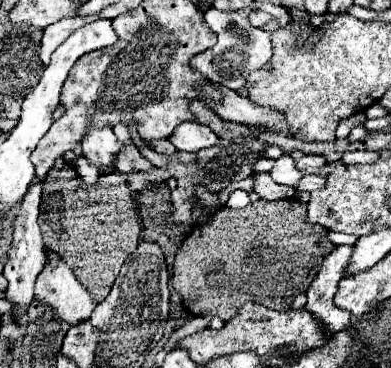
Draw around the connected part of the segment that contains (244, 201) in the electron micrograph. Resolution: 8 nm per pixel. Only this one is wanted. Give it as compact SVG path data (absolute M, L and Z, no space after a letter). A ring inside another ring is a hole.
M240 189L232 191L232 193L230 193L230 197L228 197L228 201L226 201L226 205L228 205L228 207L234 207L234 209L246 207L248 203L250 203L248 193L246 193L246 191L240 191Z

